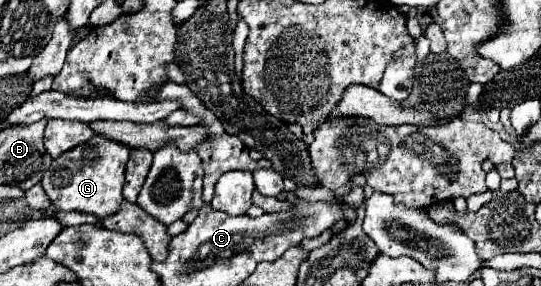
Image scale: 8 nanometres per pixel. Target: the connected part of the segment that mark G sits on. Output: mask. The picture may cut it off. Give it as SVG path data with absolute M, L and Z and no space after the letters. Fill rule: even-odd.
M91 138L85 144L61 154L53 160L51 168L43 174L43 188L57 210L63 212L85 212L97 218L113 216L123 202L123 184L125 184L125 166L129 160L125 146L109 142L107 138Z

